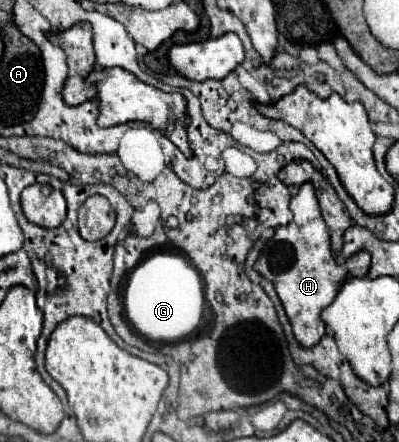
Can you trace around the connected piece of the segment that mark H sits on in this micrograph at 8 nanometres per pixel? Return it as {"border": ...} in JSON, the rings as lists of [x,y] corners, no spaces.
{"border":[[[310,182],[302,184],[300,192],[290,200],[290,210],[294,214],[292,222],[288,222],[286,226],[278,226],[276,234],[266,242],[254,268],[274,282],[282,306],[290,318],[296,340],[304,348],[310,348],[316,342],[320,342],[320,338],[326,334],[326,326],[320,320],[322,308],[326,308],[334,300],[340,286],[348,278],[368,274],[370,254],[366,250],[360,250],[358,254],[350,256],[344,264],[336,264],[334,254],[330,250],[330,234],[322,220],[320,206]]]}

